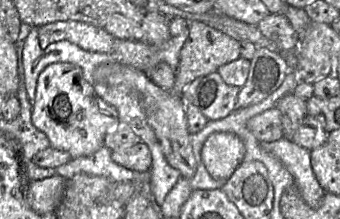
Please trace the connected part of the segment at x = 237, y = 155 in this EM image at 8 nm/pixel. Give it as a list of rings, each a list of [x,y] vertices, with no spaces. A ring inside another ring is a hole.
[[[211,134],[201,150],[201,160],[215,180],[227,181],[242,163],[245,155],[243,141],[235,134]]]

